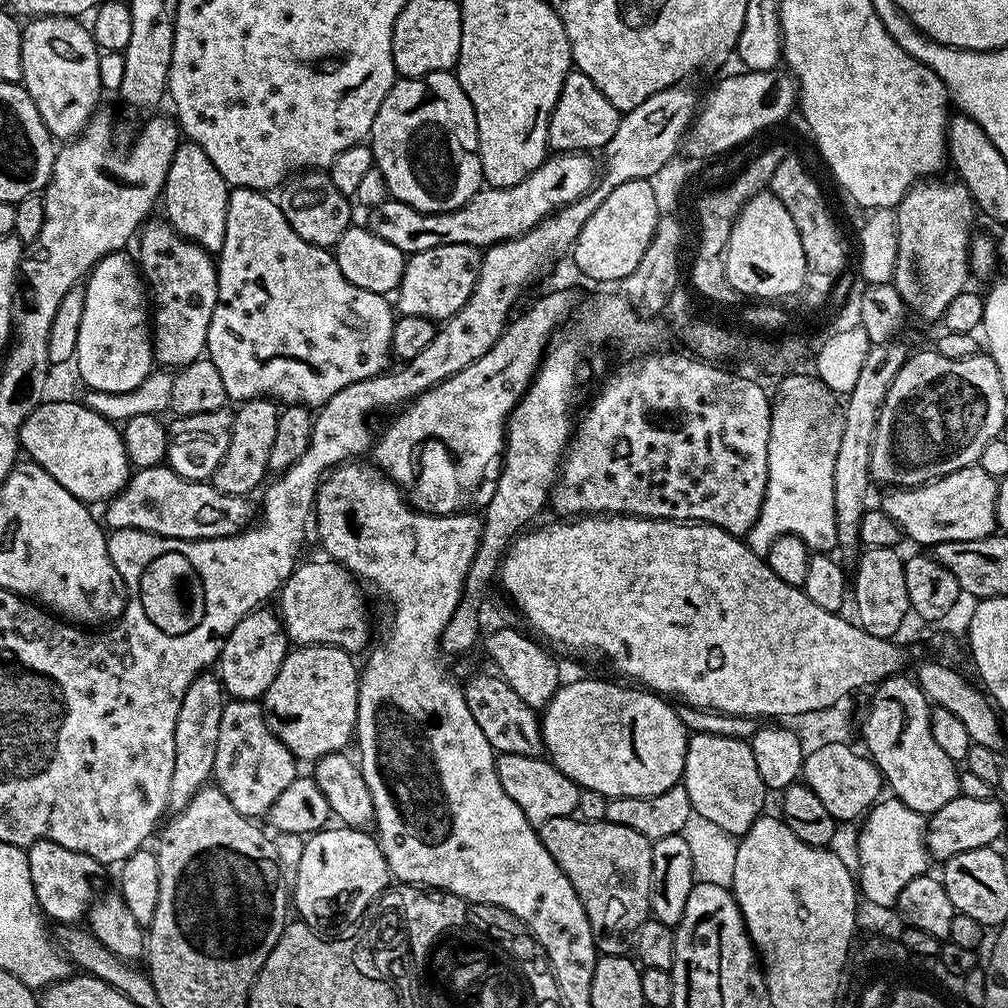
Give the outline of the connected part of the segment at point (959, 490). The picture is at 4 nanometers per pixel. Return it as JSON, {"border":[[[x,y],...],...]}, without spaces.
{"border":[[[979,466],[954,470],[941,480],[929,480],[915,488],[888,490],[882,501],[884,513],[895,522],[905,537],[916,544],[931,546],[942,542],[966,542],[993,535],[997,531],[997,477]]]}

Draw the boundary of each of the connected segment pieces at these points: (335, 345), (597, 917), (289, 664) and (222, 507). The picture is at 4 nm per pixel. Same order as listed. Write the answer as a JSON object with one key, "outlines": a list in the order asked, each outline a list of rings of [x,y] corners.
{"outlines":[[[[232,188],[229,191],[226,206],[226,242],[222,242],[222,250],[218,254],[216,265],[218,298],[214,306],[214,314],[210,318],[206,356],[214,362],[214,366],[218,366],[218,375],[222,378],[222,386],[226,386],[229,401],[243,402],[271,398],[284,406],[302,404],[309,410],[316,410],[321,404],[334,398],[338,390],[346,390],[346,386],[351,386],[354,382],[362,382],[362,378],[379,376],[389,367],[388,360],[393,359],[392,331],[396,325],[396,316],[393,305],[385,293],[362,290],[362,286],[354,286],[354,282],[350,282],[346,274],[338,270],[338,262],[329,249],[311,245],[310,242],[300,238],[290,228],[290,222],[286,222],[286,214],[282,214],[279,203],[273,197],[271,200],[270,197],[271,195],[256,192],[252,188]]],[[[575,815],[563,816],[562,818],[550,818],[546,822],[542,822],[538,826],[540,841],[542,846],[546,846],[546,850],[550,854],[550,858],[554,858],[554,862],[562,870],[562,874],[566,874],[566,878],[570,882],[570,886],[574,886],[574,890],[578,894],[578,898],[582,902],[582,910],[586,910],[586,918],[590,922],[590,930],[592,937],[596,943],[596,950],[600,956],[622,956],[629,951],[630,941],[635,937],[636,932],[642,926],[644,920],[649,919],[652,910],[652,845],[653,841],[645,838],[642,834],[638,834],[638,830],[630,830],[630,826],[618,826],[612,824],[608,820],[602,822],[586,822],[577,818]]],[[[314,644],[311,646],[300,646],[295,650],[289,651],[287,658],[282,662],[282,666],[278,670],[278,674],[274,678],[274,682],[270,682],[270,686],[263,694],[262,707],[264,710],[264,717],[270,726],[272,733],[282,741],[287,748],[296,757],[297,761],[317,762],[326,755],[334,754],[335,752],[343,753],[351,745],[354,740],[354,733],[356,730],[356,690],[358,687],[358,664],[355,664],[353,653],[344,652],[342,649],[336,647],[334,644]]],[[[167,466],[142,468],[131,473],[128,485],[107,501],[109,529],[137,528],[179,540],[226,538],[242,532],[254,520],[251,499],[222,494],[210,482],[187,480]]]]}

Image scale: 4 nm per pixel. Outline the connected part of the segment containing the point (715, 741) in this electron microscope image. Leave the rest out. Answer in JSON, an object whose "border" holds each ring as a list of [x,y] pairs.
{"border":[[[701,732],[689,735],[682,783],[686,786],[686,794],[690,794],[693,813],[722,826],[722,830],[731,836],[743,836],[765,811],[766,789],[758,775],[758,766],[754,763],[748,740]]]}

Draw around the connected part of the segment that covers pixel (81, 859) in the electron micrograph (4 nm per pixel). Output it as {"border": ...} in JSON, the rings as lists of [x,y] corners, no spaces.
{"border":[[[49,840],[34,842],[26,851],[30,862],[30,882],[34,882],[36,903],[39,904],[41,913],[49,921],[57,920],[55,923],[60,926],[72,926],[83,921],[92,901],[105,891],[105,865],[86,854],[66,850],[58,846],[58,842]]]}

